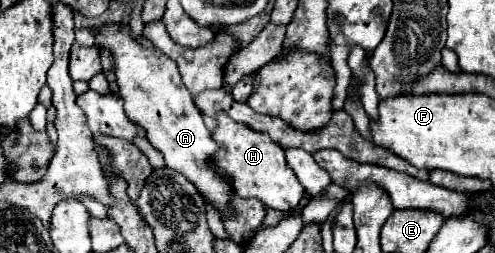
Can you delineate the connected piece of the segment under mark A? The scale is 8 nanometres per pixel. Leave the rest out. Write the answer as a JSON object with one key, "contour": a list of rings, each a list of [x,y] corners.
{"contour":[[[106,24],[92,28],[92,32],[96,38],[96,48],[108,50],[112,56],[118,94],[124,100],[128,118],[146,130],[146,138],[158,152],[162,152],[168,168],[184,174],[192,184],[196,182],[200,194],[222,210],[232,190],[230,184],[214,174],[214,170],[208,166],[212,154],[216,154],[216,142],[212,140],[210,130],[204,126],[200,110],[192,102],[192,96],[182,82],[176,62],[160,54],[160,50],[156,50],[148,38],[132,36],[130,26]]]}

